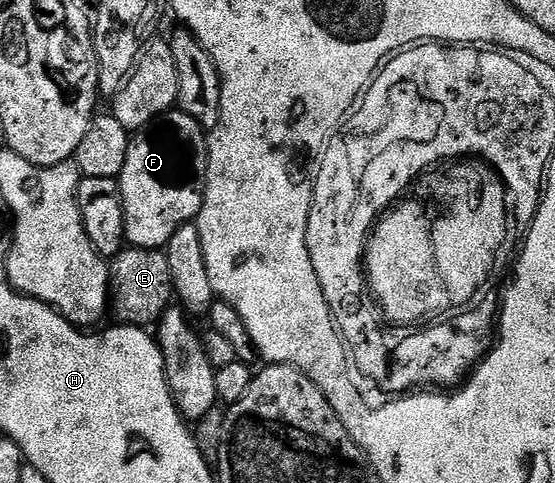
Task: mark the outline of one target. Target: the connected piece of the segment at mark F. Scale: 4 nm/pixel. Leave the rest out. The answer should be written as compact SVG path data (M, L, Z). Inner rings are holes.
M167 113L131 134L128 157L124 157L124 169L117 178L118 187L122 190L124 229L129 246L153 251L165 248L166 242L172 237L172 233L176 233L176 229L197 220L202 208L202 197L206 194L206 161L203 152L194 148L194 131L196 132L196 124L192 117L181 113Z

